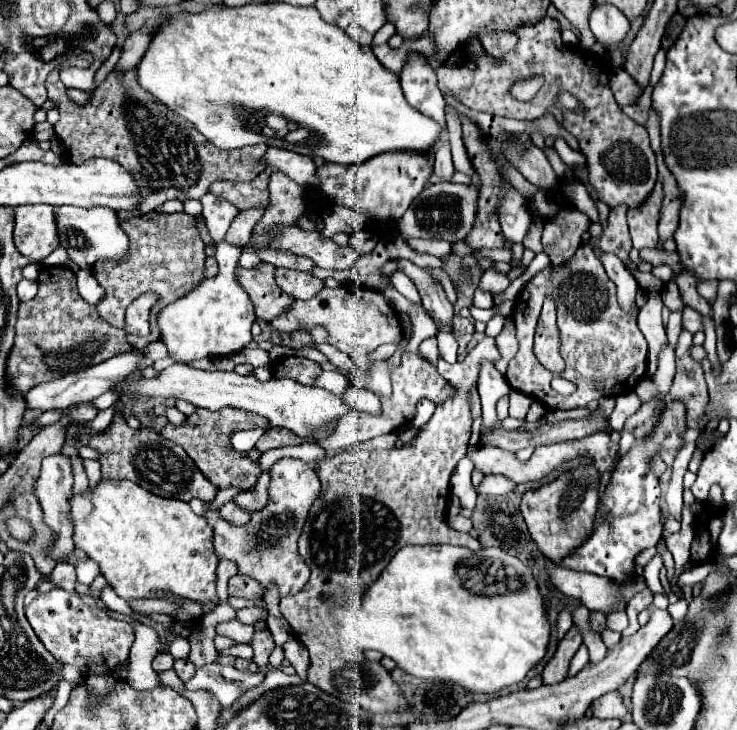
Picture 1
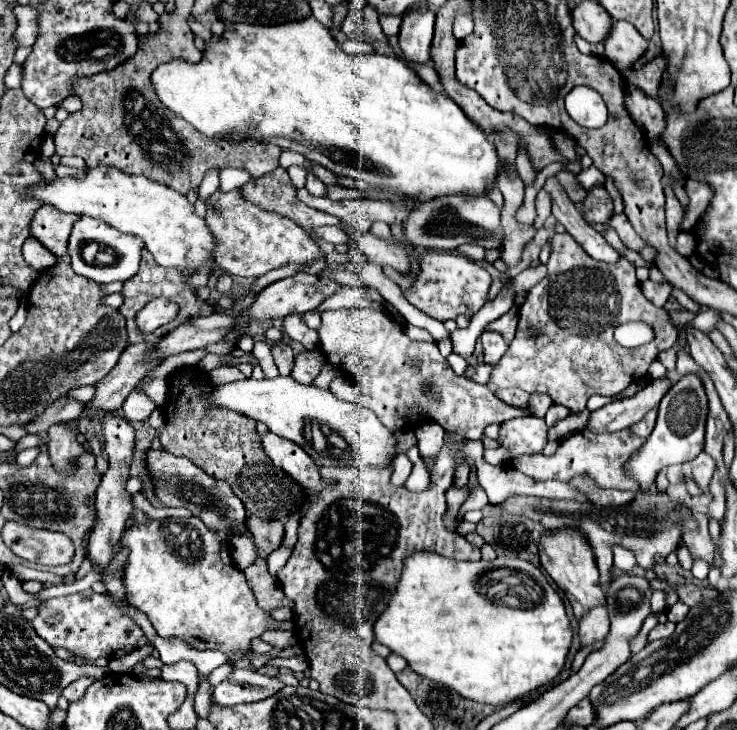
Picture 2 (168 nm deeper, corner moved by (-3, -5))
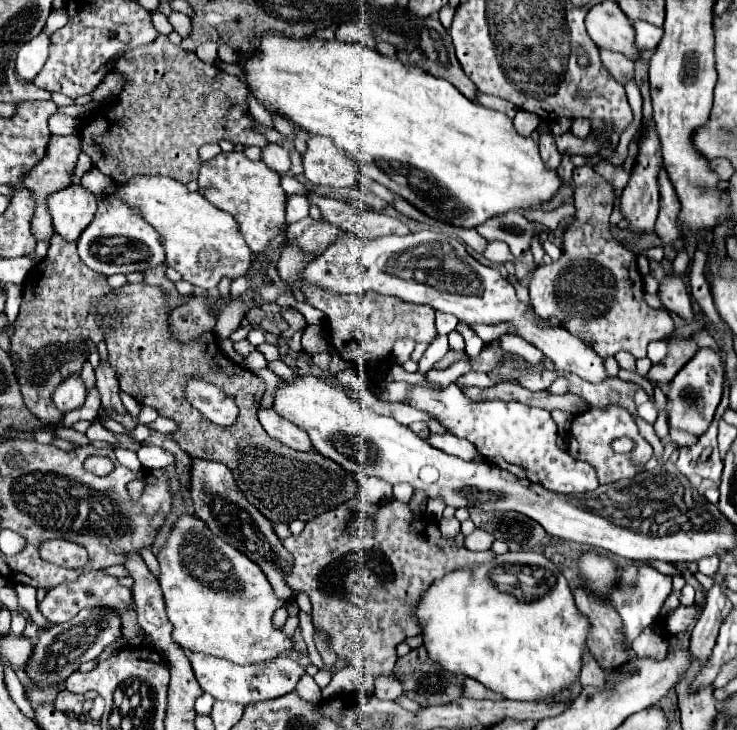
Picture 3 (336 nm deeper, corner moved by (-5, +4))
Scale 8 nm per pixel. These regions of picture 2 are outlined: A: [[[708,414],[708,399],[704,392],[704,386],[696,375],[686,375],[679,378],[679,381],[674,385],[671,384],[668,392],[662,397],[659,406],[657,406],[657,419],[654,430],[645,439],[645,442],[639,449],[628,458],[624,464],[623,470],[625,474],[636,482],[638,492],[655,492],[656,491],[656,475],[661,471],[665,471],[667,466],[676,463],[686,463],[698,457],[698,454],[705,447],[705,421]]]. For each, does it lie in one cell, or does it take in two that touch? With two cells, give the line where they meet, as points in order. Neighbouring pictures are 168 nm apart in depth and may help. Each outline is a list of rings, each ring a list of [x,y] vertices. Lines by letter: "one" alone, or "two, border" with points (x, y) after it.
A: one

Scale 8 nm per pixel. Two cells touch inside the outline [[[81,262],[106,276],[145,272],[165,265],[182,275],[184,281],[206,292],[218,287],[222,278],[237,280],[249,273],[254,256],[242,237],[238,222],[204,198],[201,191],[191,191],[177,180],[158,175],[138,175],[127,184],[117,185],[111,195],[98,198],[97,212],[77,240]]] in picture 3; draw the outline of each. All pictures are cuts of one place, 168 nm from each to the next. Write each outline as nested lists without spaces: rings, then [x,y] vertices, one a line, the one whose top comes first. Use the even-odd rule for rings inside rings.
[[[138,175],[127,184],[117,185],[112,195],[126,202],[128,206],[140,210],[145,222],[150,223],[161,236],[163,250],[166,253],[165,266],[173,268],[182,275],[184,281],[195,286],[196,291],[206,292],[218,287],[222,278],[237,280],[249,273],[254,256],[242,237],[238,222],[231,214],[219,210],[204,198],[201,191],[191,191],[177,180],[158,175]]]
[[[112,194],[98,198],[96,215],[80,234],[77,249],[83,264],[106,276],[143,273],[166,263],[166,253],[158,231],[145,222],[140,210],[128,206]]]

